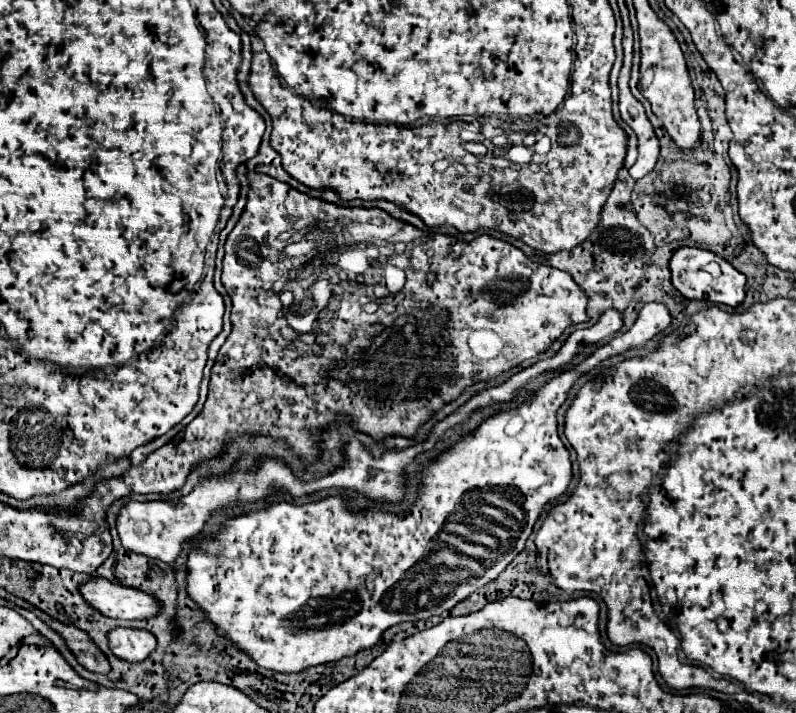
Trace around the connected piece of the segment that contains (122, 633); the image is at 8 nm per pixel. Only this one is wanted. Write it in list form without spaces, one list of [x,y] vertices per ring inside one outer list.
[[[113,628],[109,632],[109,646],[115,656],[127,662],[141,662],[157,648],[157,638],[149,630]]]

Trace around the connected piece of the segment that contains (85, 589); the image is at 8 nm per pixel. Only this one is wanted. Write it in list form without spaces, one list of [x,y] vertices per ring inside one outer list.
[[[93,578],[81,586],[83,598],[109,618],[123,620],[143,620],[153,618],[161,612],[157,598],[141,592],[137,588],[113,584],[105,578]]]

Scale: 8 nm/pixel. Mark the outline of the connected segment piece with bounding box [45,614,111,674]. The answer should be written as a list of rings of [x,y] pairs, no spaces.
[[[49,614],[45,616],[45,622],[47,622],[55,632],[59,632],[59,634],[65,638],[67,646],[73,650],[73,654],[77,656],[79,664],[83,664],[83,666],[85,666],[87,670],[91,670],[91,672],[109,674],[111,666],[109,666],[107,656],[105,656],[101,650],[97,650],[97,644],[93,644],[93,640],[89,640],[89,636],[85,636],[85,632],[79,634],[79,638],[77,638],[77,632],[79,632],[79,630],[73,628],[73,624],[61,624],[59,620],[49,618]]]

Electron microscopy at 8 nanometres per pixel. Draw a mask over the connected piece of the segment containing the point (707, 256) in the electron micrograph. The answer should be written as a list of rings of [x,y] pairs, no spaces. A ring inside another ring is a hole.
[[[679,248],[671,258],[671,274],[673,274],[673,286],[689,300],[709,300],[715,304],[727,304],[727,306],[739,306],[745,300],[745,276],[737,272],[725,258],[703,250],[703,248]],[[707,262],[717,262],[721,266],[721,276],[713,278],[709,272],[703,270]]]

